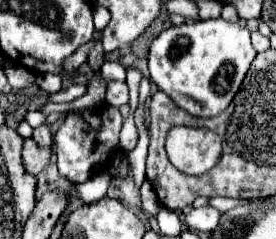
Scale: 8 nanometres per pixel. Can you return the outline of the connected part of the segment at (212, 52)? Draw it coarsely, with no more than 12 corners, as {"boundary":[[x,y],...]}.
{"boundary":[[221,17],[151,43],[153,83],[187,113],[217,117],[255,55]]}

